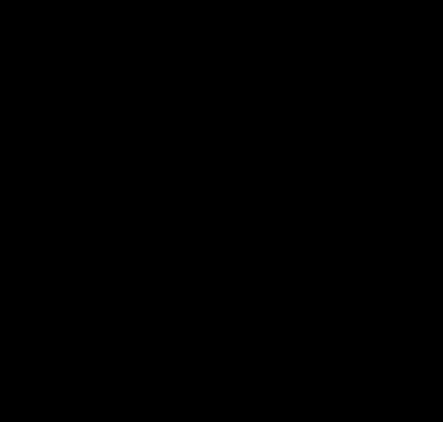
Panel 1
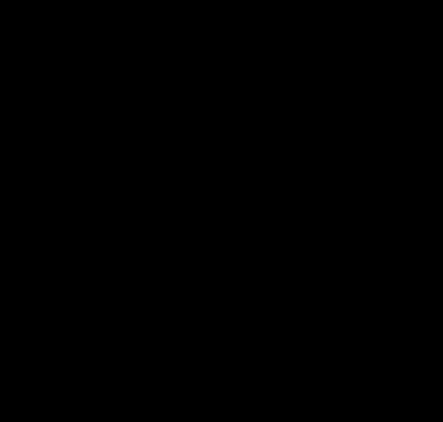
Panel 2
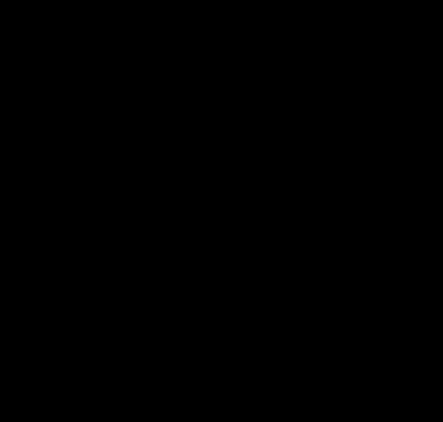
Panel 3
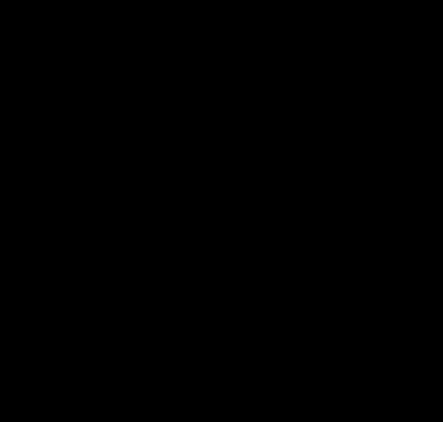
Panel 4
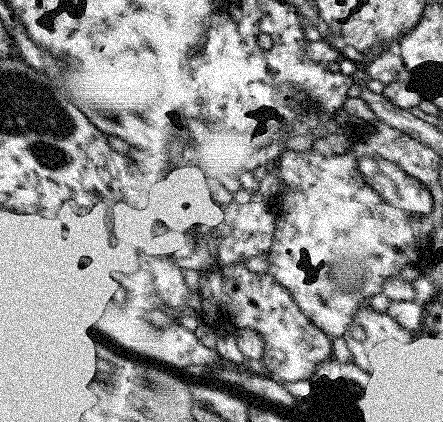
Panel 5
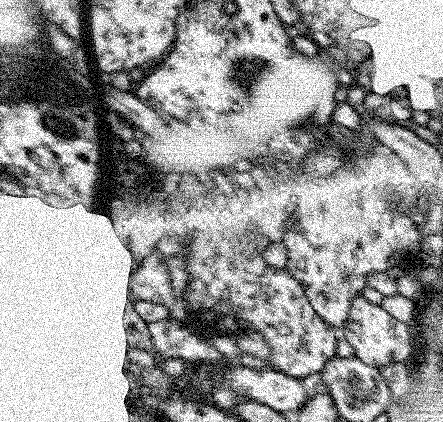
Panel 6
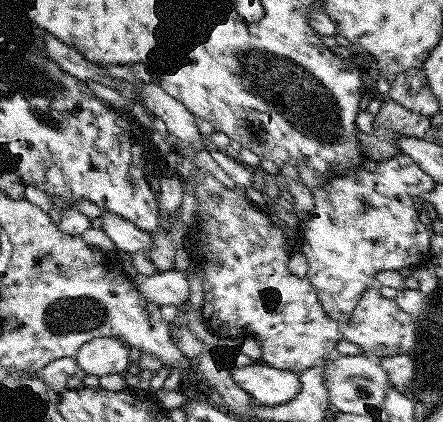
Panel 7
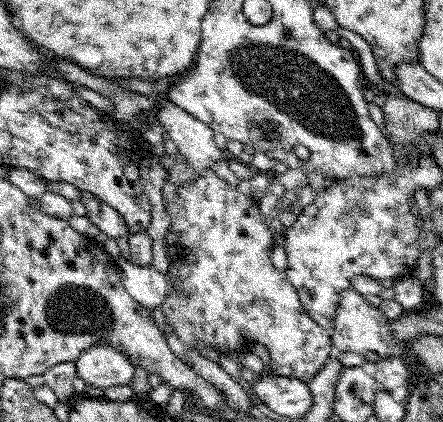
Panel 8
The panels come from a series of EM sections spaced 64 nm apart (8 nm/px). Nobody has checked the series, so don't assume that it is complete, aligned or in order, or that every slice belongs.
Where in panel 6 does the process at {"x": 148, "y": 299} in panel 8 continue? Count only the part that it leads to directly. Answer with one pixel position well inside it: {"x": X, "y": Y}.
{"x": 147, "y": 284}

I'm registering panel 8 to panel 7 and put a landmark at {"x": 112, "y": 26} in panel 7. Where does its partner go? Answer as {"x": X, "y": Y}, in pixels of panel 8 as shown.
{"x": 116, "y": 39}

